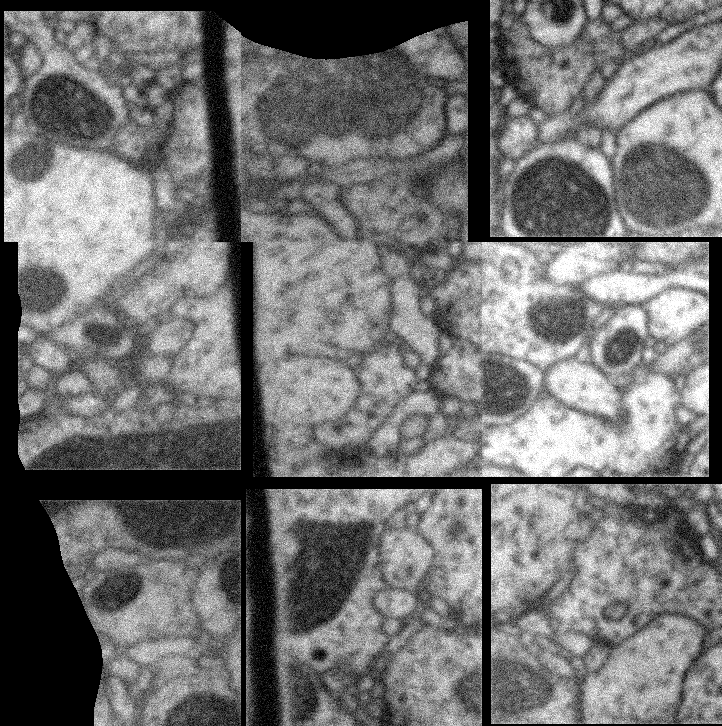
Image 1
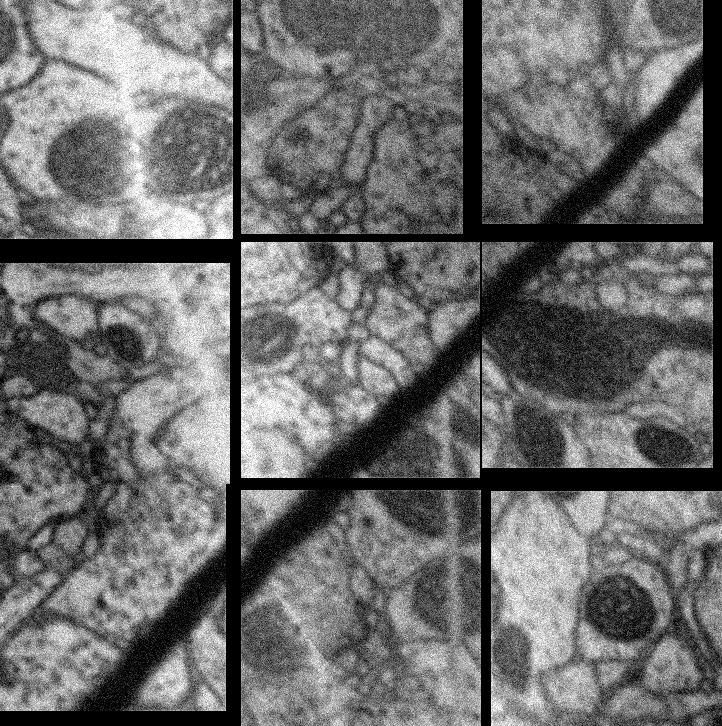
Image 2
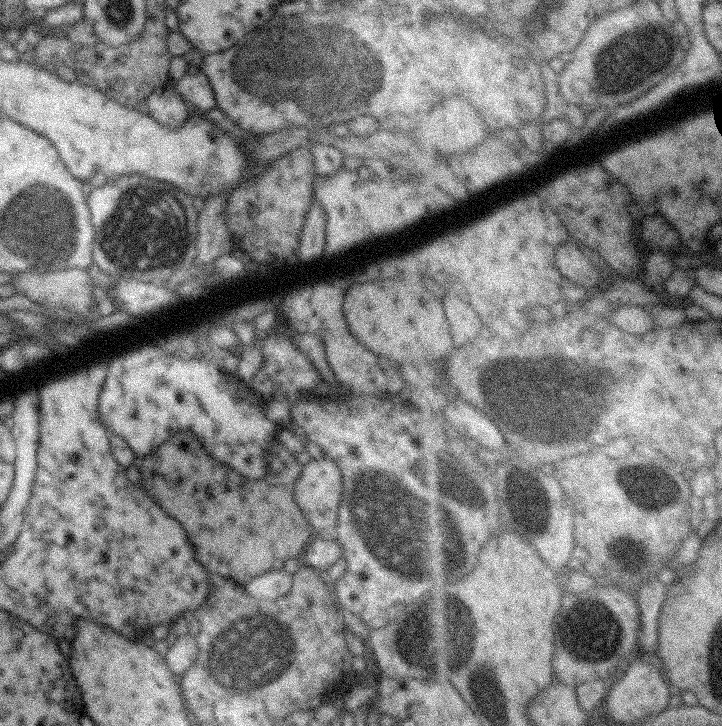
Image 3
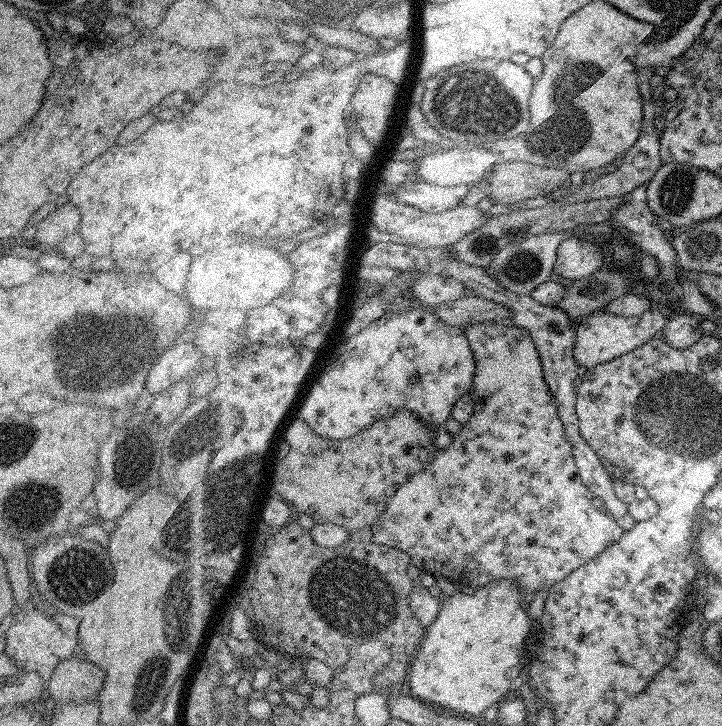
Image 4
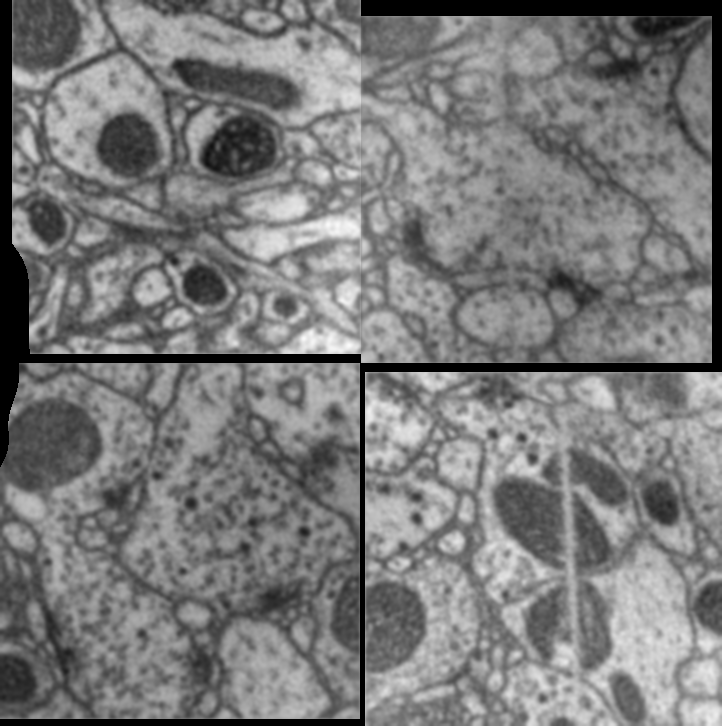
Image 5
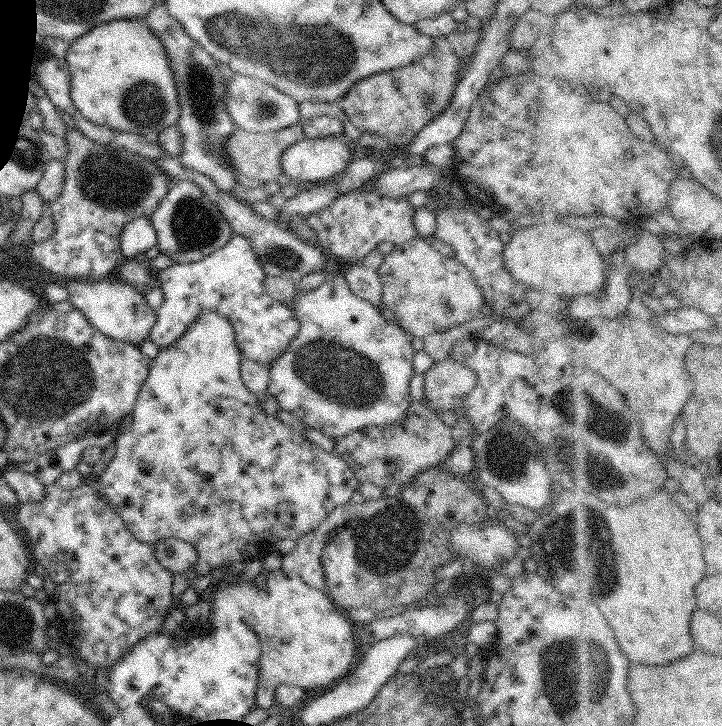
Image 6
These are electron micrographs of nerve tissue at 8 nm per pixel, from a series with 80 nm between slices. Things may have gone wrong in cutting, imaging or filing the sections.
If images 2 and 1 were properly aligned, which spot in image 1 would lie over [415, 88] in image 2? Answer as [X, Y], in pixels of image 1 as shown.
[286, 176]

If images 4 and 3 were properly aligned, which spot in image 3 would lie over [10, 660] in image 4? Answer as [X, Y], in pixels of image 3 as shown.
[659, 715]

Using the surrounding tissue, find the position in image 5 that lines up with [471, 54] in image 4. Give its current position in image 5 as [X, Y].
[241, 95]

